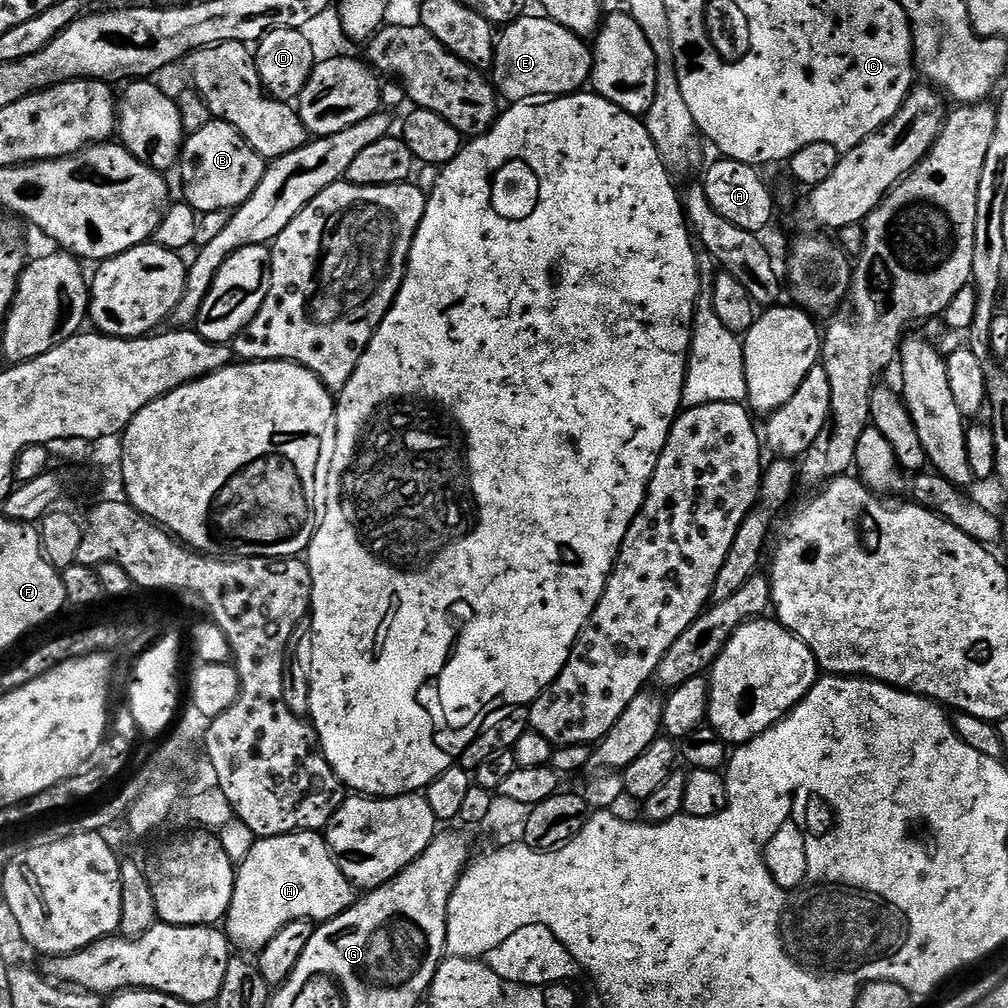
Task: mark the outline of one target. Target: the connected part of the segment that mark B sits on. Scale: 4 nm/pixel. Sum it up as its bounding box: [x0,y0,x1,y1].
[178,118,265,214]

